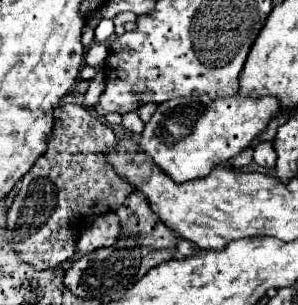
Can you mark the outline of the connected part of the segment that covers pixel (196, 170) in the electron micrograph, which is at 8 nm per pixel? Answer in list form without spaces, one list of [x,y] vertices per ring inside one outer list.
[[[203,95],[171,99],[159,105],[153,117],[145,123],[139,147],[175,183],[203,179],[217,165],[227,163],[231,157],[247,149],[251,141],[261,135],[267,123],[277,115],[277,109],[279,101],[275,97],[251,99],[235,95],[211,101],[207,95]]]

